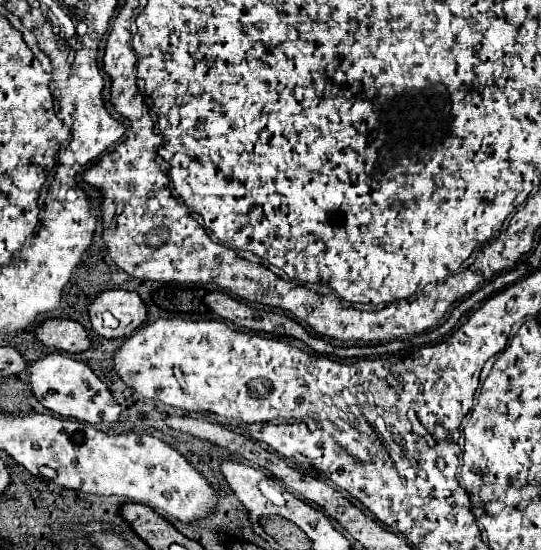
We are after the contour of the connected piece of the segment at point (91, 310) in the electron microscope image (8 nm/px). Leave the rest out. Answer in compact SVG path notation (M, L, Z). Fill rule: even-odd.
M125 289L103 291L87 305L87 313L93 331L107 339L121 339L133 333L137 327L141 327L147 319L147 309L139 299L139 295ZM105 311L111 311L113 317L119 321L117 329L107 329L101 325L101 315Z

